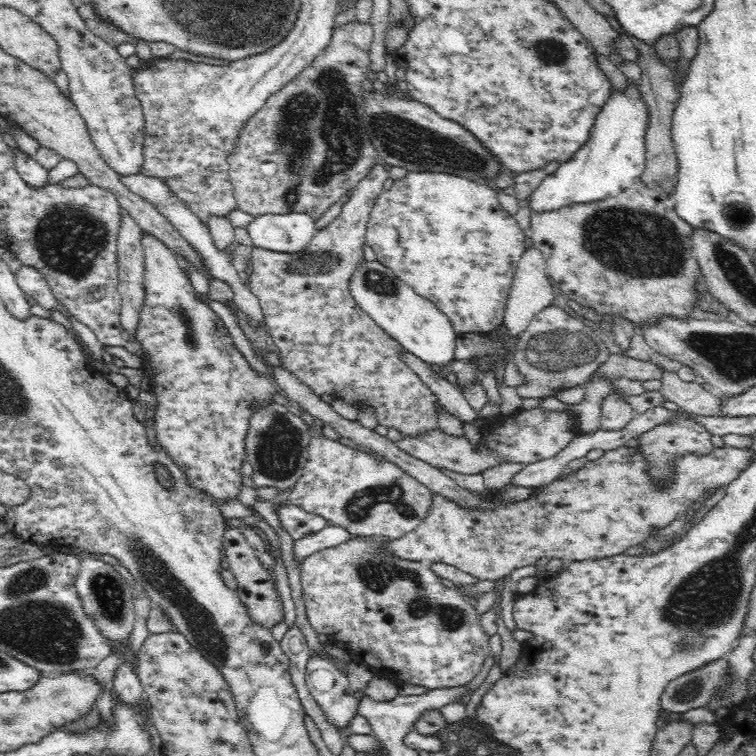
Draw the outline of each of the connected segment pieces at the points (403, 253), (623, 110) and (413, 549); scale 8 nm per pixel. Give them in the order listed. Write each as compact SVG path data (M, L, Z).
M408 171L406 176L401 179L393 179L392 186L388 190L382 189L369 212L370 220L368 220L368 226L366 226L365 244L374 250L376 261L389 268L397 280L413 288L416 294L427 298L441 311L444 311L444 314L447 314L454 323L456 335L462 337L466 333L490 334L490 332L496 332L500 326L504 326L503 310L516 268L516 261L520 258L523 250L527 249L527 246L523 244L523 232L520 234L521 230L517 225L516 218L513 218L512 214L501 207L490 187L474 182L465 173L456 171L449 171L448 173L444 173L444 171L439 173L438 171Z
M630 81L624 90L614 89L610 98L604 106L597 112L594 126L589 130L587 141L567 161L562 161L558 170L550 176L546 176L536 190L530 192L528 204L532 212L552 211L564 205L572 203L597 201L600 198L606 198L609 195L617 194L626 181L641 177L646 160L645 130L650 124L649 112L647 106L639 94L637 83Z
M727 445L723 447L714 447L714 450L709 452L710 454L706 455L688 455L684 457L677 458L676 474L672 475L672 478L668 478L668 481L672 479L672 490L668 490L668 494L648 494L648 490L644 490L644 486L640 486L640 478L636 478L636 474L640 474L640 466L636 466L636 462L632 462L632 458L628 458L628 447L620 447L614 450L606 451L602 458L594 460L594 462L588 462L584 468L580 468L577 472L572 472L566 476L561 476L556 478L551 483L548 483L546 486L543 486L538 490L538 494L535 497L530 497L525 501L510 501L506 503L499 502L498 500L492 500L492 505L494 508L474 508L474 510L466 510L461 506L458 506L455 502L444 498L442 494L433 493L432 504L429 510L429 513L424 517L424 520L409 533L404 533L401 537L391 538L390 540L384 540L383 548L400 558L408 561L416 562L441 562L446 563L472 576L478 577L482 580L491 580L495 579L504 579L506 576L510 576L510 573L515 568L520 568L522 566L530 564L538 564L538 560L545 558L549 560L550 558L566 558L566 559L588 559L588 558L602 558L609 557L610 555L619 555L624 554L628 548L632 546L640 546L644 542L644 538L650 538L654 529L658 527L664 528L668 526L668 520L670 514L678 514L682 510L682 514L686 512L694 512L696 506L702 506L704 502L711 496L715 489L718 487L724 487L730 481L733 481L736 478L736 474L739 474L741 470L744 470L744 467L747 467L750 462L753 460L754 453L750 448L734 448Z

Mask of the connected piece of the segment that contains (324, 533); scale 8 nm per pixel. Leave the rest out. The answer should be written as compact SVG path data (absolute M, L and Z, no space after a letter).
M326 525L319 531L314 531L301 539L293 539L293 551L296 560L302 560L308 554L319 550L335 547L350 539L352 535L340 525Z

